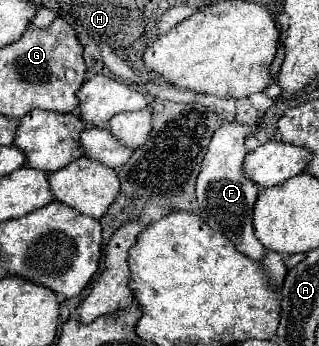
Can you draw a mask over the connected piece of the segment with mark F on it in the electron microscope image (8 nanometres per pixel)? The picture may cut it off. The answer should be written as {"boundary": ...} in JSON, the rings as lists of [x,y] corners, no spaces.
{"boundary":[[[224,122],[212,136],[208,144],[208,152],[202,160],[202,170],[196,180],[196,196],[198,196],[198,206],[200,206],[200,216],[208,222],[210,228],[224,232],[240,252],[250,256],[252,260],[260,262],[264,268],[270,270],[272,284],[278,288],[284,282],[286,276],[286,266],[282,264],[282,258],[278,252],[272,252],[260,244],[254,236],[254,226],[252,226],[252,208],[258,198],[260,186],[254,180],[248,180],[244,176],[244,156],[248,156],[246,142],[248,138],[254,136],[250,126],[242,122]]]}

